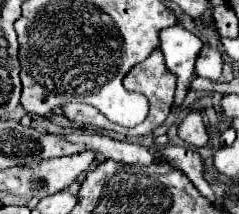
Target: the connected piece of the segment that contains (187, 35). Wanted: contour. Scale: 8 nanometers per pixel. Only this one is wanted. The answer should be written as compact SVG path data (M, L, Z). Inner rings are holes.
M171 26L159 32L159 48L165 54L167 68L177 74L177 92L175 92L175 106L179 106L187 94L187 86L193 76L193 64L199 56L199 48L203 42L181 26Z

